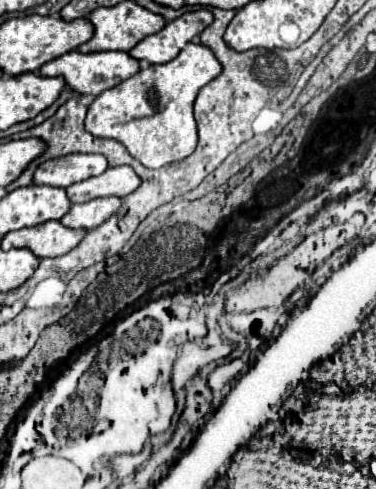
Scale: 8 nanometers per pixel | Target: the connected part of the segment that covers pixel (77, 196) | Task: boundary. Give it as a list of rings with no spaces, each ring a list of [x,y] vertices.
[[[114,166],[100,176],[68,186],[66,196],[70,202],[88,202],[100,196],[124,198],[132,194],[138,186],[140,186],[140,178],[130,166]]]

